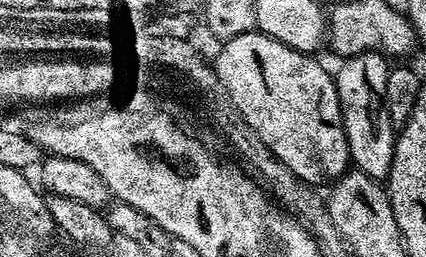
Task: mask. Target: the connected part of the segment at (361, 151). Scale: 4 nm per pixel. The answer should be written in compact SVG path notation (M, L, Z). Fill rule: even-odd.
M369 52L349 54L341 62L344 63L336 72L334 70L334 85L351 165L362 171L367 178L387 179L395 146L393 123L382 116L385 82L390 69L389 59L379 52Z

